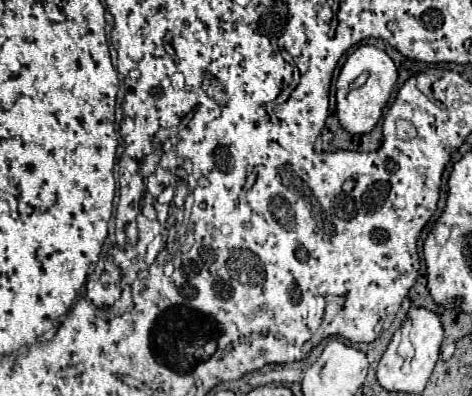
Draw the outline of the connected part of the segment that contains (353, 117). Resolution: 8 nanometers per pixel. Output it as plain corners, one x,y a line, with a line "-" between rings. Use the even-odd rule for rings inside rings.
361,45
359,49
355,49
341,73
339,73
339,79
337,79
337,117
339,117
339,123
341,127
347,131
347,133
353,133
353,135
365,135
365,133
371,133
373,127
379,123
381,115
383,115
383,107
387,105
393,89
397,85
397,67
395,63
391,61
391,57
373,47
373,45
-
361,73
367,73
367,81
365,85
361,85
359,89
351,89
351,83
361,75

